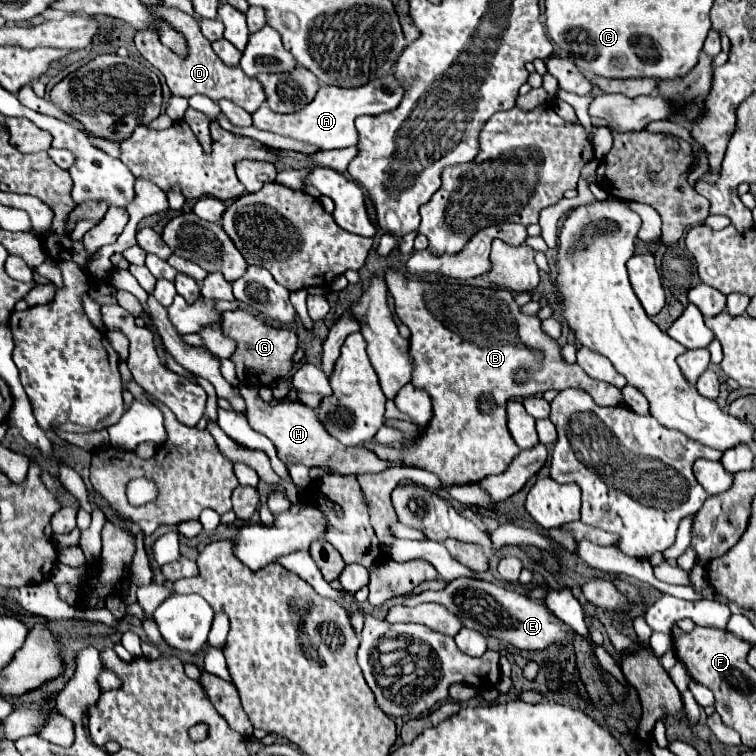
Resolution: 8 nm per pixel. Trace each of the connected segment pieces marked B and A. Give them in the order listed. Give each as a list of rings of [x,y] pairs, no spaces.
[[[395,268],[385,270],[385,280],[391,296],[395,298],[395,314],[411,330],[411,358],[415,362],[411,382],[415,388],[429,392],[433,400],[433,418],[425,428],[425,434],[419,436],[421,440],[415,440],[411,446],[411,452],[381,446],[377,442],[365,444],[365,448],[375,452],[381,460],[405,460],[407,464],[429,470],[441,478],[445,488],[453,484],[477,484],[489,474],[507,470],[511,458],[519,452],[505,426],[505,406],[511,398],[535,396],[537,392],[543,394],[547,390],[581,388],[587,390],[599,406],[617,406],[623,402],[619,388],[589,378],[579,364],[567,364],[561,356],[561,346],[541,330],[541,320],[537,316],[521,312],[521,306],[515,302],[511,290],[443,280],[421,282],[405,278]]]
[[[389,72],[387,76],[373,80],[371,84],[359,88],[335,88],[335,86],[321,86],[315,100],[307,104],[307,108],[293,112],[293,114],[277,114],[271,112],[269,106],[261,106],[257,112],[251,114],[253,126],[261,130],[269,130],[281,136],[289,136],[307,144],[315,144],[321,150],[335,150],[335,148],[349,148],[355,146],[359,140],[355,118],[357,116],[379,116],[391,112],[403,100],[403,84]]]

